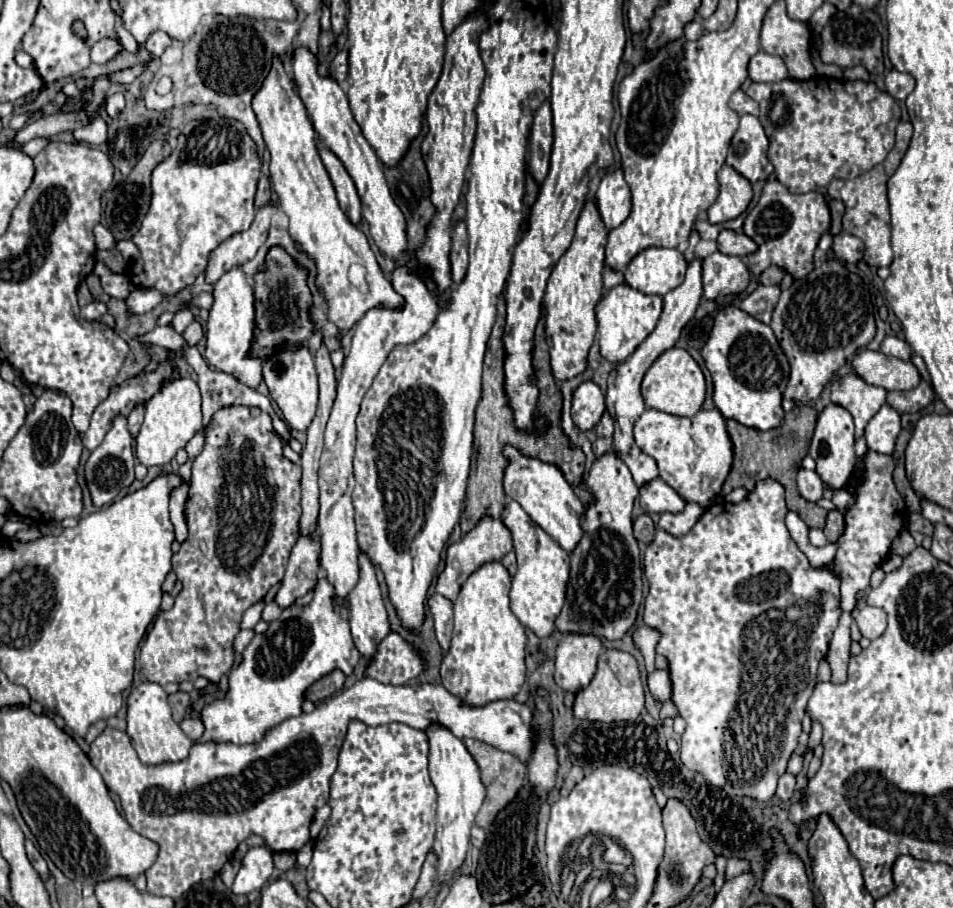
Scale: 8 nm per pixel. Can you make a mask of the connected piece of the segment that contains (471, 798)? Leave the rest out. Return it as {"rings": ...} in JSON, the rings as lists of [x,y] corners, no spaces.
{"rings":[[[432,722],[426,728],[426,736],[430,742],[430,780],[438,794],[438,812],[436,812],[436,842],[434,842],[434,854],[438,856],[438,876],[436,880],[448,882],[454,878],[454,870],[460,868],[460,864],[466,858],[468,840],[470,840],[470,828],[474,824],[474,816],[480,810],[486,788],[480,782],[480,770],[468,748],[460,738],[456,738],[448,728],[444,728],[438,722]]]}

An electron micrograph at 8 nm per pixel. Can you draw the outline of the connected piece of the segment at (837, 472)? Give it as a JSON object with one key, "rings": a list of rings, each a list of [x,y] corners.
{"rings":[[[828,404],[820,414],[814,430],[814,438],[810,444],[810,456],[816,460],[816,472],[830,488],[844,488],[850,480],[850,474],[856,464],[856,452],[854,452],[854,418],[852,414],[842,408],[840,404]]]}

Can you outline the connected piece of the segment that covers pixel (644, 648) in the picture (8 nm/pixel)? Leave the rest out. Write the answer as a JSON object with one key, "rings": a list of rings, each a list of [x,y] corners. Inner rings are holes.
{"rings":[[[642,626],[642,628],[638,628],[638,630],[634,632],[634,644],[636,644],[641,654],[644,654],[646,670],[650,674],[656,669],[656,642],[658,642],[658,632],[654,632],[652,628]]]}

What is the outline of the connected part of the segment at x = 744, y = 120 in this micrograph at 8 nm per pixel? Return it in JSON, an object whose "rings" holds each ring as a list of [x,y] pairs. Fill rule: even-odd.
{"rings":[[[742,116],[740,126],[730,142],[726,164],[740,172],[748,182],[766,180],[772,176],[774,166],[768,160],[768,138],[756,116]]]}

